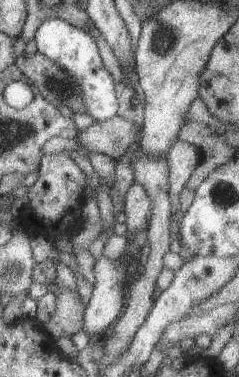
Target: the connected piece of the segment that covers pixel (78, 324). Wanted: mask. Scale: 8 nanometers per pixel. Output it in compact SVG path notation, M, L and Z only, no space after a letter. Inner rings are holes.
M57 288L54 290L56 310L53 318L44 325L47 334L52 339L61 336L74 336L83 329L84 304L81 296L67 288Z

